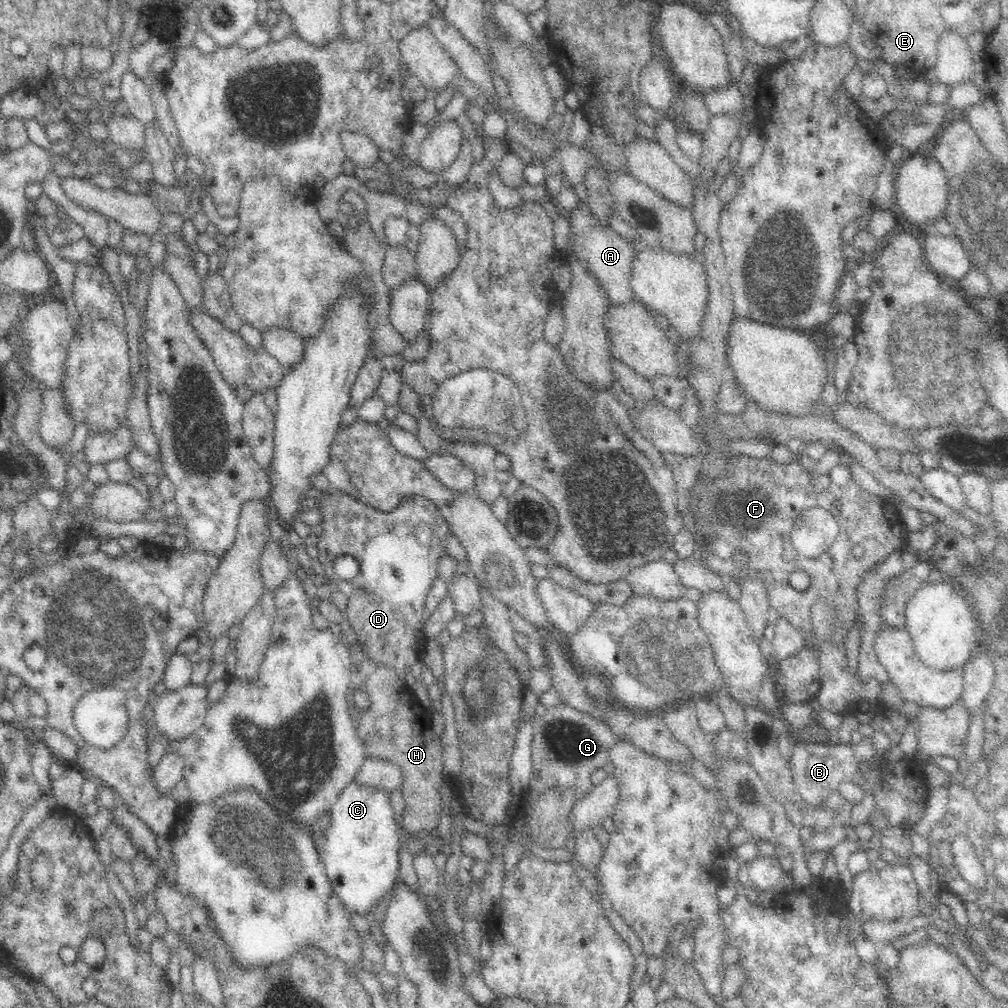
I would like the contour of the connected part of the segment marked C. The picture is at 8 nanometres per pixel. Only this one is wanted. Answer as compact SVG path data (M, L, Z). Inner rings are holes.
M351 781L342 790L336 804L328 810L331 820L326 828L324 846L321 851L321 861L325 868L326 879L340 901L342 909L350 916L360 916L367 919L372 910L380 904L395 886L399 876L400 852L399 818L394 814L397 807L390 804L389 792L380 788L360 788Z

